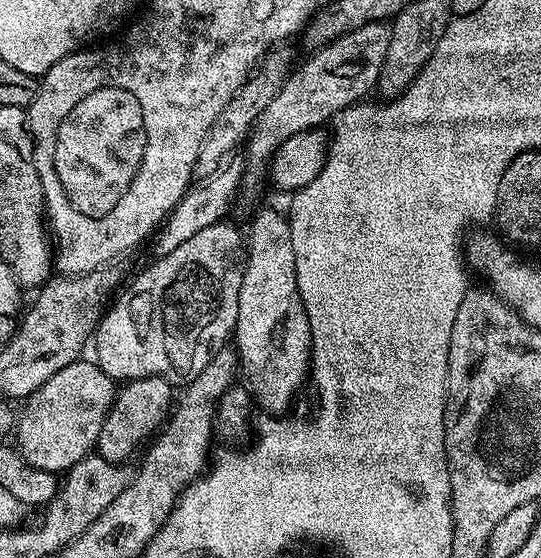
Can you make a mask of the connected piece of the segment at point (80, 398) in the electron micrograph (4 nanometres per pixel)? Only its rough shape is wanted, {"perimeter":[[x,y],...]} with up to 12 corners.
{"perimeter":[[93,359],[52,374],[16,420],[33,468],[95,451],[116,381]]}

